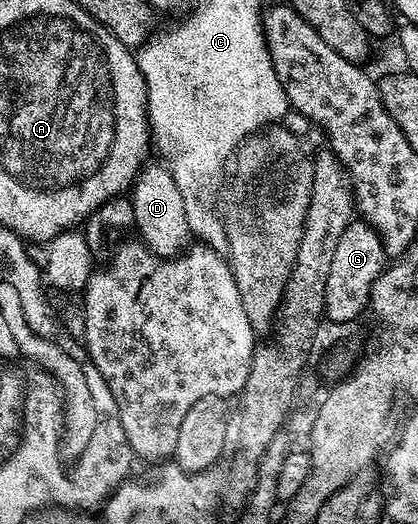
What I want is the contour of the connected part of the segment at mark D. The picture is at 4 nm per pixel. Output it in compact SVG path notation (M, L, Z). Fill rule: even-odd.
M150 161L137 171L131 187L131 199L134 208L132 225L137 228L140 241L144 242L153 254L161 258L176 258L190 245L191 228L187 224L187 212L183 204L183 196L179 192L179 184L175 184L173 173L168 165L160 161Z

